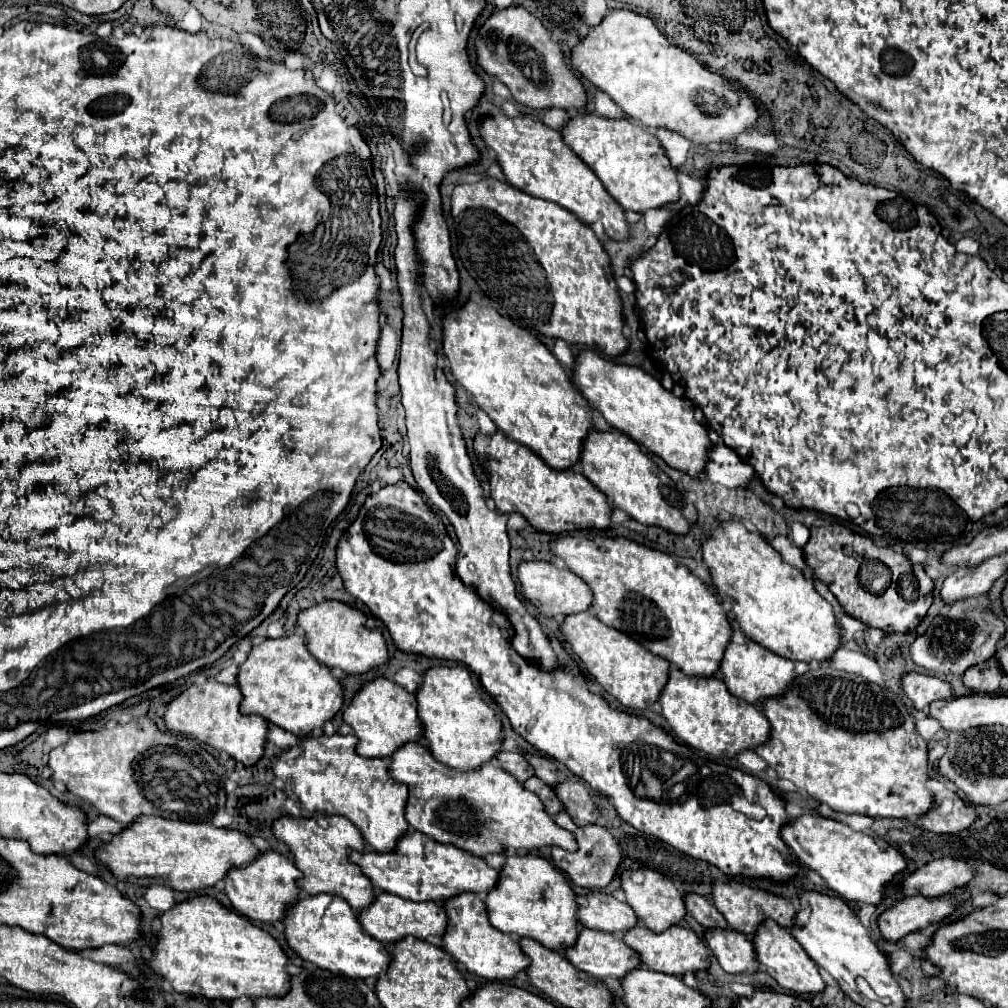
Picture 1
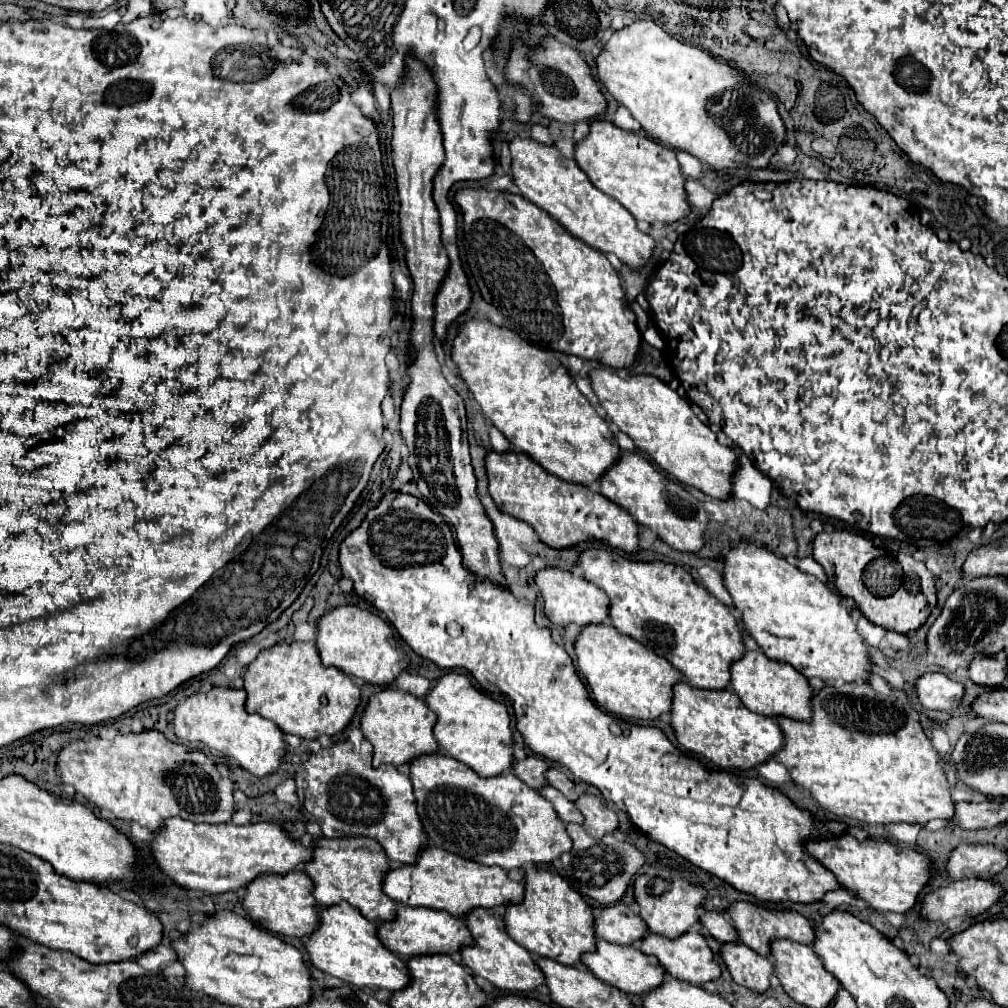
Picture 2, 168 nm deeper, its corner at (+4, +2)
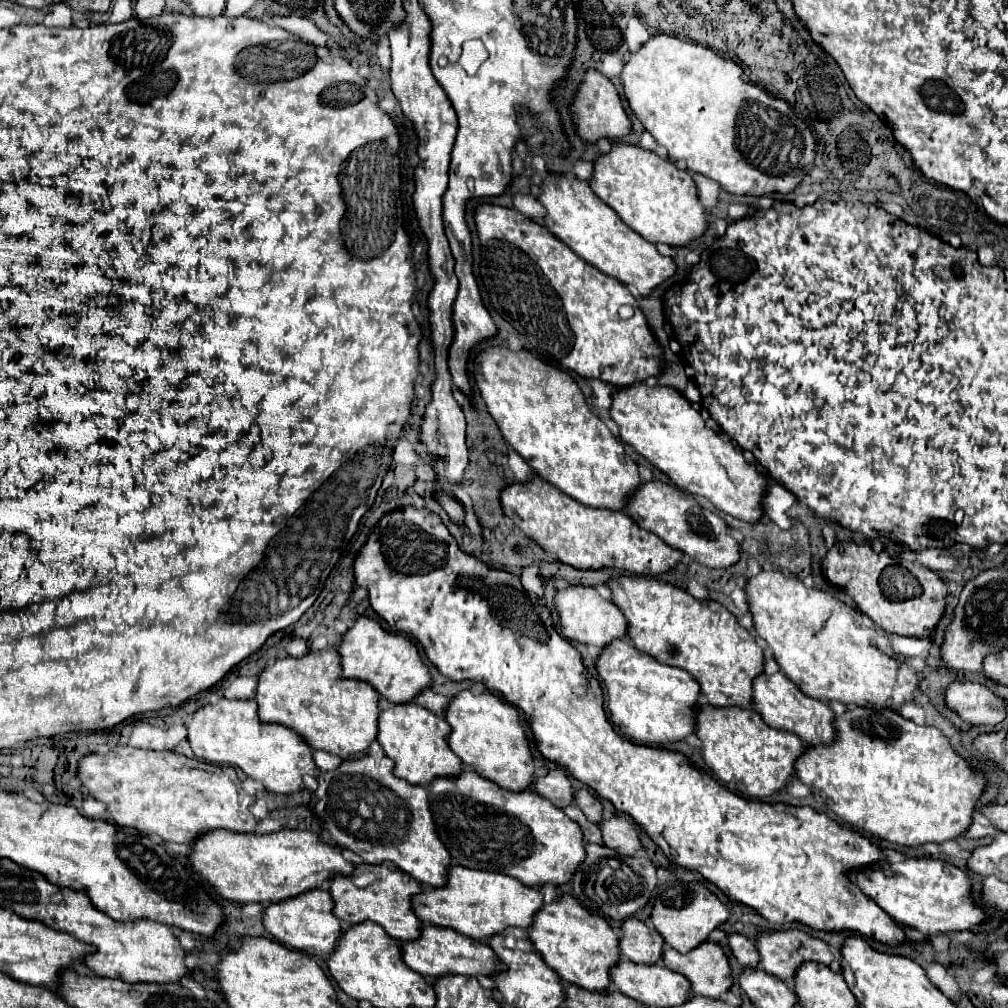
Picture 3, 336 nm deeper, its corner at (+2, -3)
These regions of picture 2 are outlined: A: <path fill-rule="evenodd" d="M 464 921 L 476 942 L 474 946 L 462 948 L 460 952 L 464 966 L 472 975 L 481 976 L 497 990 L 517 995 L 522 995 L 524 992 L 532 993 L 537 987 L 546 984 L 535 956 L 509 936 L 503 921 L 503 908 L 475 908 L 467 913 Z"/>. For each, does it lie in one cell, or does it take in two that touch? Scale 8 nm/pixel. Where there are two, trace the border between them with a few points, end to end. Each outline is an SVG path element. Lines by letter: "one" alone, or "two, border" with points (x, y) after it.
A: one

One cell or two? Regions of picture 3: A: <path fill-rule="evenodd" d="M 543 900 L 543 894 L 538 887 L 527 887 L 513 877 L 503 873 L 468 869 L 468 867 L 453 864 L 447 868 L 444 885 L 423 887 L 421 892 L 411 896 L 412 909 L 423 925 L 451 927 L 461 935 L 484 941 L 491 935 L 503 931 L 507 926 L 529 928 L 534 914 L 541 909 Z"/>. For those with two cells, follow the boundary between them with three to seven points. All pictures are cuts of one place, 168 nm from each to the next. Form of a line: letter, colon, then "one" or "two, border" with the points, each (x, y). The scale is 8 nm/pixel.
A: one

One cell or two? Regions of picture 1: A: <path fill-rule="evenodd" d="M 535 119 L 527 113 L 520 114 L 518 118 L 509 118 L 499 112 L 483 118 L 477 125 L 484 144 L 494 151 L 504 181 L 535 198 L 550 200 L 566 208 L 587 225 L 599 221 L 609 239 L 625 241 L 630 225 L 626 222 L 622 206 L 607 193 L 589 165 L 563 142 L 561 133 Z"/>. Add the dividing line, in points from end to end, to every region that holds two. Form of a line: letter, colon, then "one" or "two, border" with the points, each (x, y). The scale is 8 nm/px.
A: one

